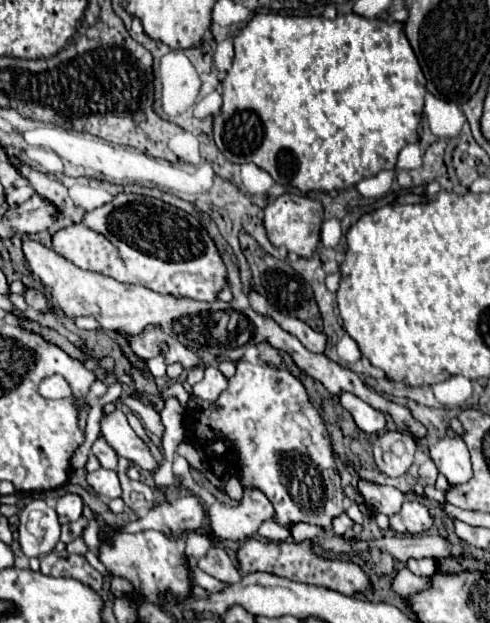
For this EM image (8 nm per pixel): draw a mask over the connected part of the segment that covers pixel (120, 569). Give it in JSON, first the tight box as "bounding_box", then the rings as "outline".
{"bounding_box":[100,532,192,604],"outline":[[[138,532],[114,536],[112,544],[100,546],[100,560],[112,576],[124,576],[134,584],[134,594],[146,602],[160,604],[160,594],[170,588],[180,596],[192,590],[190,570],[184,558],[184,540],[170,540],[160,532]]]}

